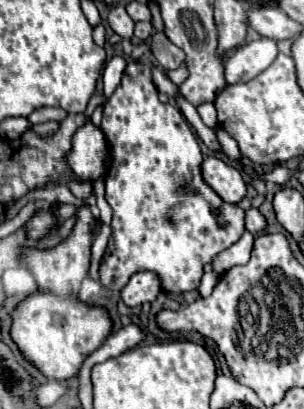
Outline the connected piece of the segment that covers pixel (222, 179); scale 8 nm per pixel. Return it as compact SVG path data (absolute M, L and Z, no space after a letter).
M206 157L202 161L202 175L204 175L204 181L226 203L238 203L242 197L246 197L246 183L242 181L240 171L232 165L226 165L222 159Z

